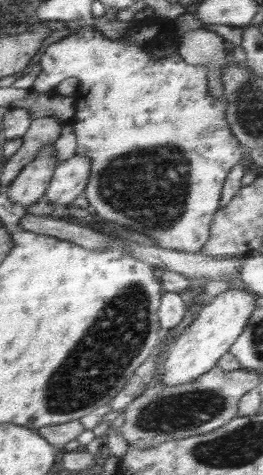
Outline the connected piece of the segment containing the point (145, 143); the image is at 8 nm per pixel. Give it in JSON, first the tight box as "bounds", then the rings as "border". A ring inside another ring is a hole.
{"bounds":[31,16,241,253],"border":[[[153,16],[147,22],[161,20],[163,21],[161,34],[156,36],[152,41],[144,45],[134,45],[134,43],[126,43],[121,39],[109,40],[94,27],[81,27],[75,34],[71,34],[54,44],[51,44],[40,58],[41,73],[35,79],[31,90],[35,93],[52,93],[56,91],[57,86],[67,78],[77,78],[80,86],[75,97],[75,114],[73,118],[74,132],[79,142],[77,154],[89,156],[90,178],[88,179],[82,194],[89,201],[89,207],[93,213],[99,218],[121,227],[127,227],[131,231],[137,231],[141,235],[147,235],[155,241],[156,245],[163,248],[175,249],[179,251],[188,251],[189,253],[199,253],[208,240],[211,239],[211,225],[215,222],[217,209],[219,209],[219,197],[221,197],[221,187],[224,187],[224,181],[228,177],[228,173],[237,165],[237,161],[241,159],[241,144],[238,138],[233,134],[233,129],[228,119],[225,119],[225,97],[222,95],[217,101],[207,95],[207,67],[204,65],[191,65],[187,63],[178,52],[169,54],[163,60],[151,60],[151,50],[163,45],[167,39],[175,40],[175,24],[174,20],[167,17]]]}

